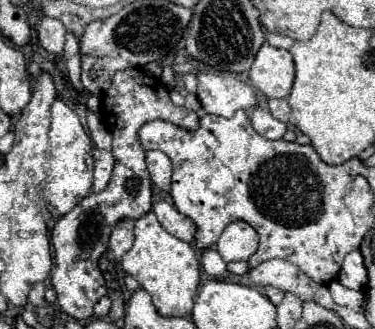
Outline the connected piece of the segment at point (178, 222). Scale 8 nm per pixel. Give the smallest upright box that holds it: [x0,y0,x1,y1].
[152,201,196,243]

